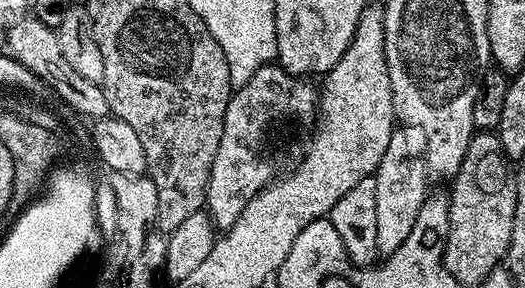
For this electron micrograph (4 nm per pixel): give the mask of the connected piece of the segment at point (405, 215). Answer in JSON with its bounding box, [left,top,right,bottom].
[373,125,429,256]

